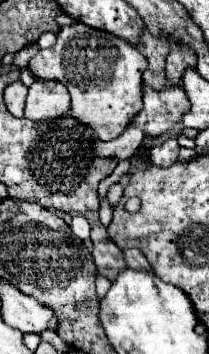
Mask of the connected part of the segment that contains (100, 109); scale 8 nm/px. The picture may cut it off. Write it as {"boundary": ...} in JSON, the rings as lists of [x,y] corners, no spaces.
{"boundary":[[[73,23],[61,27],[57,43],[49,49],[41,49],[31,61],[29,69],[39,79],[61,81],[71,95],[71,111],[79,123],[89,125],[101,141],[117,137],[125,125],[139,113],[141,101],[141,73],[147,67],[147,59],[139,49],[113,33],[87,27],[85,23]]]}

